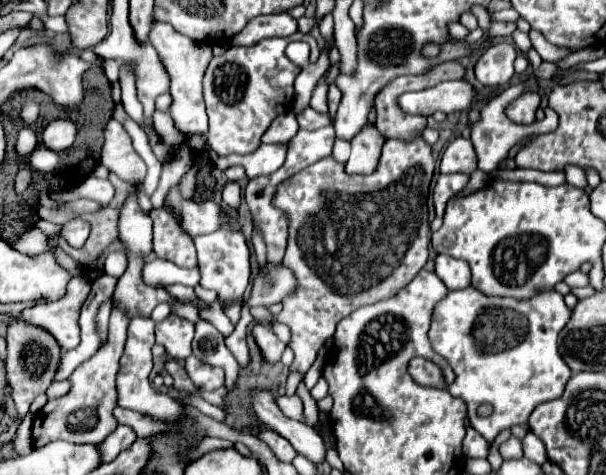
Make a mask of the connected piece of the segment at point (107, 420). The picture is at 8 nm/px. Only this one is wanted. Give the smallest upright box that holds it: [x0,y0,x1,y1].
[33,311,129,447]

